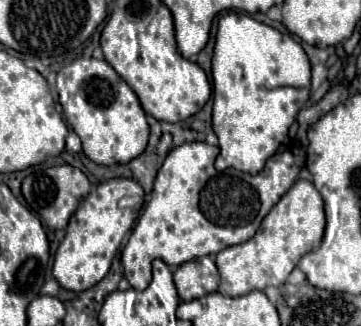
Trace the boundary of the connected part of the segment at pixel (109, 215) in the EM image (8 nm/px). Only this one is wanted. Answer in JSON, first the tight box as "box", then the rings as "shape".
{"box":[54,177,145,291],"shape":[[[114,177],[94,187],[86,199],[82,199],[76,213],[70,217],[66,237],[60,243],[54,257],[54,277],[70,291],[86,291],[106,277],[112,259],[122,247],[128,231],[137,219],[137,212],[144,202],[145,192],[138,181],[126,177]]]}

